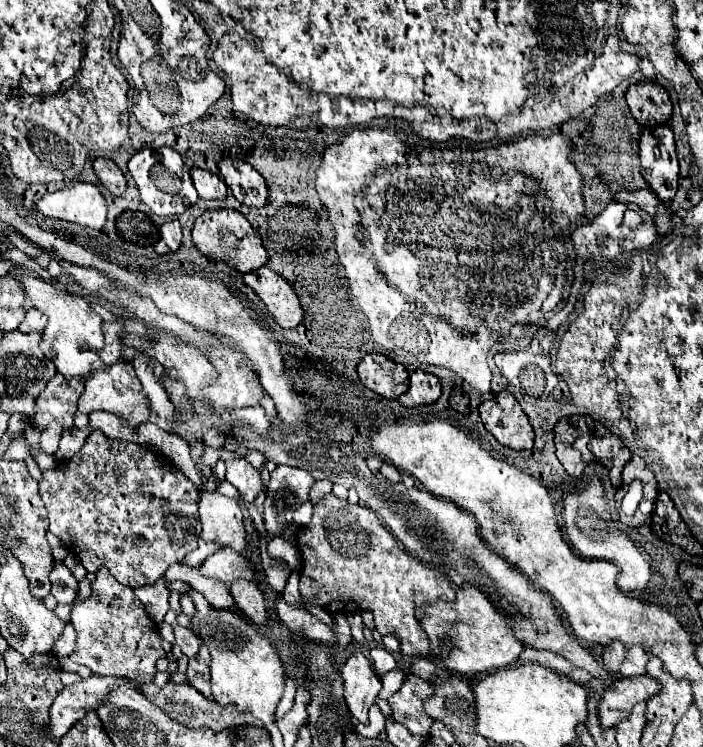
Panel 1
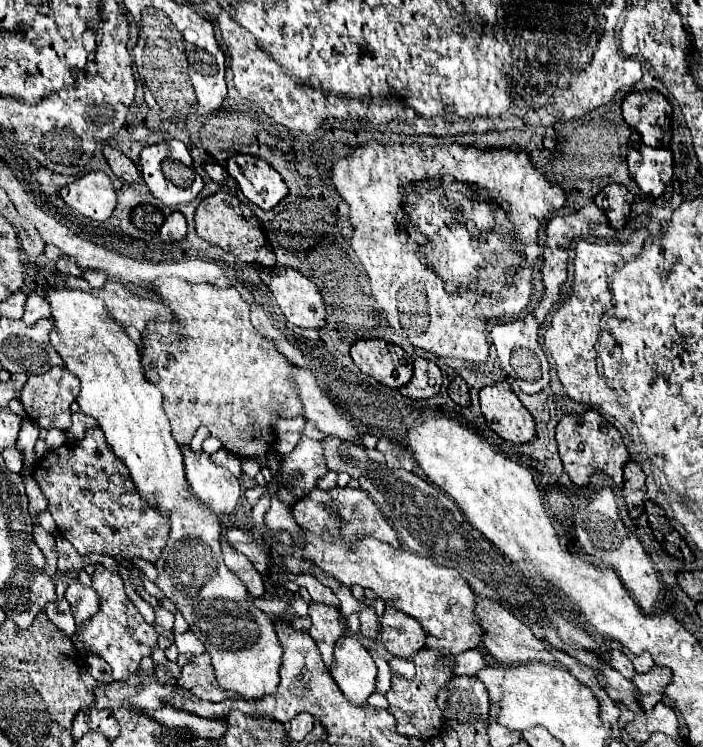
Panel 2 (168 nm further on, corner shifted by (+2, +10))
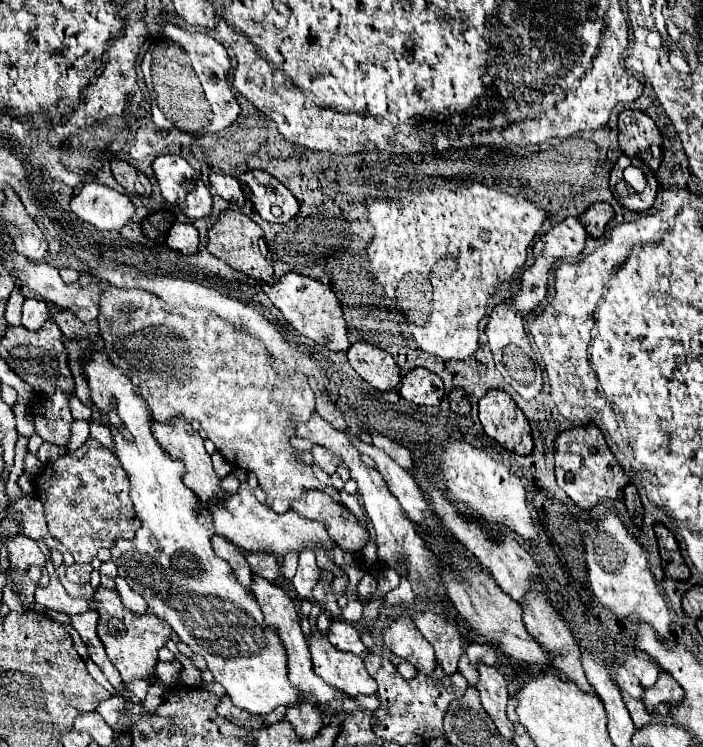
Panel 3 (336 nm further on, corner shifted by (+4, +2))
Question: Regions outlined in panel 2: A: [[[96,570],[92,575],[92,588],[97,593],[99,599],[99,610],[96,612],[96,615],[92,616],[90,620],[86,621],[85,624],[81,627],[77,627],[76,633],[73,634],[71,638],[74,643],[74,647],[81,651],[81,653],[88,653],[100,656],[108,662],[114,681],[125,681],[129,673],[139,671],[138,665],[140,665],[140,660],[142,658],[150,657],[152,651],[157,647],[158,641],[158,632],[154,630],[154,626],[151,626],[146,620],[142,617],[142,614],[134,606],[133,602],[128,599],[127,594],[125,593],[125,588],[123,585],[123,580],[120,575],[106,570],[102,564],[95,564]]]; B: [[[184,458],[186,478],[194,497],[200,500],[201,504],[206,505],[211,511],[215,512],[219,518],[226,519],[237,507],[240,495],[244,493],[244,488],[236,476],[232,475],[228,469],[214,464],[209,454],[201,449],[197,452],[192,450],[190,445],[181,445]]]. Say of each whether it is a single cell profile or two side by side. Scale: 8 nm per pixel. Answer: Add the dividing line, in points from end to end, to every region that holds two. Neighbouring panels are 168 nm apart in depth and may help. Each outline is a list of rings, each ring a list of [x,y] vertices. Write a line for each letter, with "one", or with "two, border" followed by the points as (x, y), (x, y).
A: one
B: one

